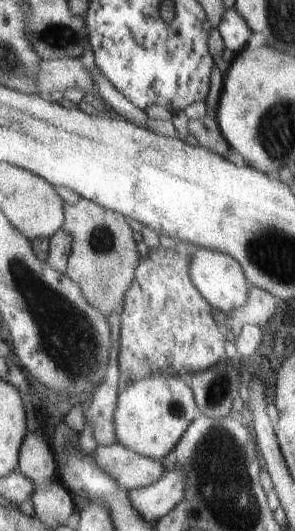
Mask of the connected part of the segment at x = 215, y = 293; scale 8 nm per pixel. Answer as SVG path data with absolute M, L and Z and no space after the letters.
M197 247L192 257L192 278L195 279L196 286L203 291L208 302L226 314L244 308L252 298L251 279L248 278L243 264L232 255L206 247Z

